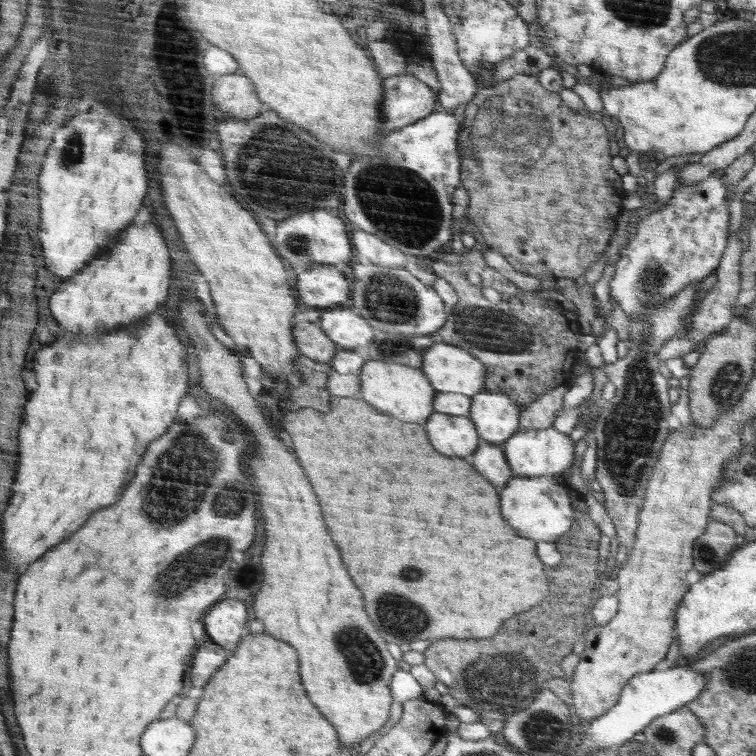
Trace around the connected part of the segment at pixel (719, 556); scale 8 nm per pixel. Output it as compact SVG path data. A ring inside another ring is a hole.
M710 522L709 528L693 545L694 568L700 573L720 570L736 546L736 534L728 524Z

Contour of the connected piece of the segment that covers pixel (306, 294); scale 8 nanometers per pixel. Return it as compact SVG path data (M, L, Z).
M314 264L296 280L298 292L305 307L336 306L350 298L350 282L341 266Z

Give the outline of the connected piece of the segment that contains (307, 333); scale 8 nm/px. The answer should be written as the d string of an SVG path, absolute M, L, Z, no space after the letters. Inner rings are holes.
M310 322L298 324L298 331L294 328L294 333L298 332L298 352L316 362L328 363L334 359L337 354L338 346L325 332L321 329L320 324Z

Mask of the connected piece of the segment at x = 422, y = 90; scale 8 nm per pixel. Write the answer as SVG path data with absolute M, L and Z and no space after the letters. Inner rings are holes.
M412 74L384 78L385 96L382 100L384 134L408 127L417 120L433 114L437 96L424 82Z

